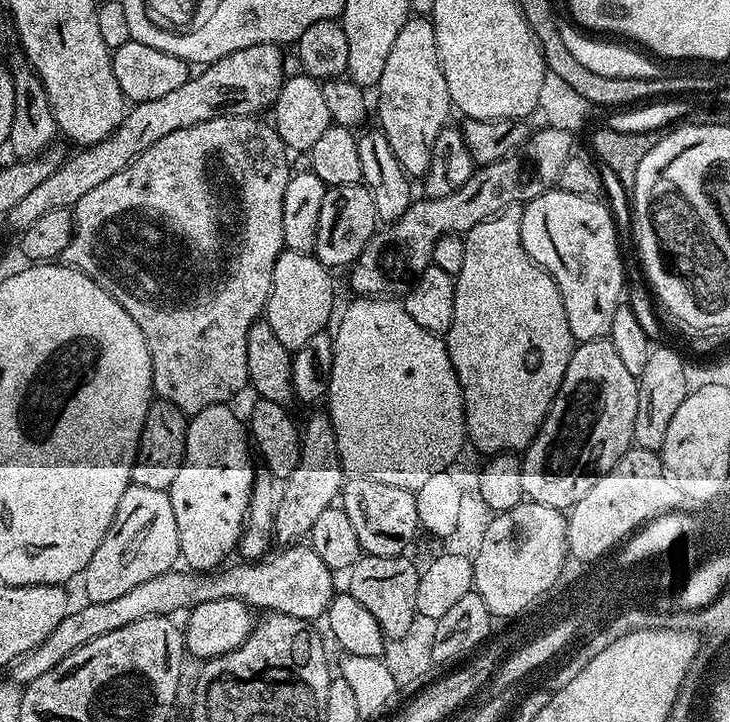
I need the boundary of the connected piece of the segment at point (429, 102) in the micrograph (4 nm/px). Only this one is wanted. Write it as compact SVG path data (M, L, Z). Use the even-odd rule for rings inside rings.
M413 15L406 26L398 30L398 38L394 38L394 47L382 70L379 92L380 101L374 104L374 112L380 115L380 131L384 133L386 142L390 142L394 158L398 158L409 177L423 177L432 161L434 138L438 138L440 131L449 123L448 115L454 112L446 74L438 58L438 38L427 15Z

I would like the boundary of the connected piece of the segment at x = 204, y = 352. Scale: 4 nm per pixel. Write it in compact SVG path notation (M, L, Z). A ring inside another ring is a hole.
M223 116L222 118L210 118L210 122L198 122L194 126L186 126L186 130L174 130L174 134L166 134L166 138L158 138L158 142L154 142L154 146L150 146L146 151L136 159L132 160L127 166L126 170L118 170L118 174L114 174L114 178L106 178L106 182L101 182L100 185L94 186L94 190L90 190L90 194L82 194L82 198L74 209L76 218L76 229L72 235L70 246L66 246L62 260L63 263L70 264L77 268L79 272L84 272L90 275L92 272L218 272L216 276L226 278L226 282L232 282L232 286L226 284L226 290L220 290L220 280L216 278L216 290L212 288L212 298L208 298L210 302L206 302L204 306L204 322L200 326L200 340L192 340L192 342L158 342L154 344L154 348L150 350L150 362L152 363L152 390L159 399L168 400L174 406L178 406L178 410L182 410L184 415L191 418L197 416L202 410L206 410L206 406L214 406L215 404L228 404L231 401L231 396L235 392L240 392L246 388L248 384L248 371L246 370L246 334L250 334L250 326L258 319L265 315L268 307L268 295L272 289L272 267L274 262L280 256L280 253L285 251L284 246L284 199L286 198L286 186L288 180L292 177L293 169L288 168L288 156L290 157L289 149L284 147L282 138L276 133L275 127L271 123L263 124L263 119L256 116Z

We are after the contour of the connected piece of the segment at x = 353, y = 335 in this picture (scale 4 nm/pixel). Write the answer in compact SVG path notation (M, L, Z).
M362 296L356 299L353 299L353 304L349 306L348 309L345 310L344 313L340 316L340 325L337 326L336 332L334 331L334 335L332 336L332 369L330 370L330 374L328 375L328 387L326 389L326 405L328 404L328 408L326 407L326 415L329 420L332 422L332 429L334 430L334 434L336 435L336 445L338 446L338 454L340 455L340 462L344 465L345 469L349 473L365 476L366 478L370 478L374 482L386 482L386 486L402 486L403 488L410 489L418 489L422 486L424 482L429 481L434 474L437 474L439 471L444 469L451 469L453 465L457 462L456 455L460 452L460 447L463 444L466 444L466 429L464 426L464 391L460 389L460 383L458 382L458 378L456 377L456 371L454 370L454 366L450 362L450 354L448 353L447 343L437 333L431 332L430 330L426 330L422 326L418 326L418 322L414 322L414 318L410 318L410 314L406 314L406 310L404 309L403 303L399 299L396 298L381 298L379 296Z

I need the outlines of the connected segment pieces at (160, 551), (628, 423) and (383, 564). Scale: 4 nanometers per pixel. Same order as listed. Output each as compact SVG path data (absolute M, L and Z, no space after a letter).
M128 485L126 494L122 494L122 502L118 502L118 510L114 514L114 522L110 522L110 530L106 530L106 538L94 550L94 558L84 567L82 581L87 603L110 602L126 594L126 590L134 590L134 586L142 586L142 582L150 582L150 578L158 578L158 574L173 571L180 560L180 543L178 542L178 522L174 522L174 506L167 492L150 490L150 486Z
M605 338L577 343L542 426L536 431L531 444L523 449L520 469L525 497L534 504L561 510L571 509L578 498L583 498L594 482L598 482L598 478L609 472L624 457L624 453L633 447L634 414L638 414L638 380L618 359L611 340Z
M364 554L347 573L347 595L358 598L358 602L362 602L362 606L366 606L370 614L374 614L385 637L392 642L407 634L410 624L418 615L416 603L418 602L421 569L415 568L408 559L407 555L369 556Z

